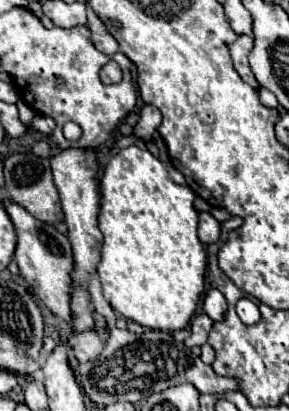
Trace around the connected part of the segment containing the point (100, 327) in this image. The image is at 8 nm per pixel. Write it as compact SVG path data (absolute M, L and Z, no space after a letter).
M92 311L92 317L94 317L94 333L98 333L98 337L104 341L104 339L108 339L108 335L110 335L110 331L108 331L108 321L106 321L106 317L102 317L102 315L98 315L96 311Z

